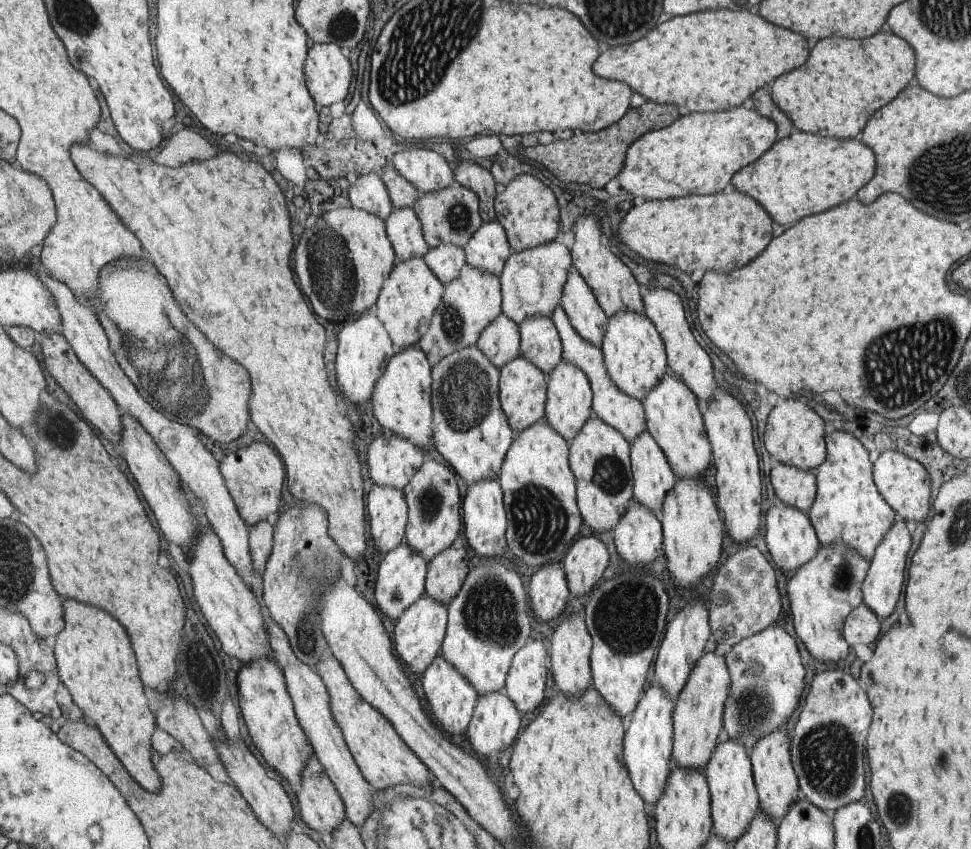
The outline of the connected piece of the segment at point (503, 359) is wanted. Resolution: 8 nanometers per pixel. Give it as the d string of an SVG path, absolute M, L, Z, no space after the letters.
M500 314L482 332L476 346L496 368L502 368L522 356L522 340L519 324Z

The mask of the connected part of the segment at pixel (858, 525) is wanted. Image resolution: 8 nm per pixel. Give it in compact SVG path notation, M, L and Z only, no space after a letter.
M834 430L826 433L825 443L828 456L816 470L817 493L808 518L822 547L844 543L871 561L876 547L894 524L896 514L874 484L873 463L860 440Z

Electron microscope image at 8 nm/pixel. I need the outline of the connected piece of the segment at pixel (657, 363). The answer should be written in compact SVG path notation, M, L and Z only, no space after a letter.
M619 313L608 317L607 324L602 346L607 371L622 392L643 401L669 372L665 346L659 332L644 313Z

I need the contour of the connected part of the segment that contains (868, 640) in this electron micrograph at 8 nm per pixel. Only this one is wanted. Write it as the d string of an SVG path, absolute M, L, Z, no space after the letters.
M863 602L847 616L843 626L843 635L849 646L872 644L880 634L879 618Z

